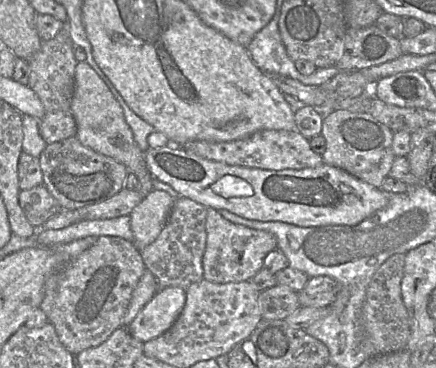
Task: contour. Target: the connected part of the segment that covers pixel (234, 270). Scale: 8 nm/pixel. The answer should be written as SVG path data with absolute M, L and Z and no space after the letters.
M207 208L206 235L206 248L202 258L203 278L218 284L251 280L266 266L267 257L277 248L273 234L234 224L213 208Z

